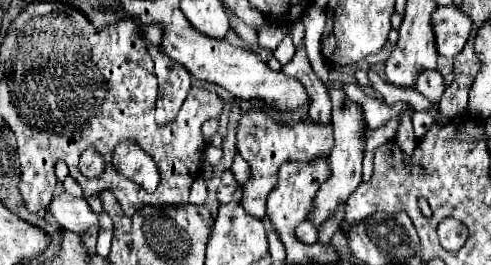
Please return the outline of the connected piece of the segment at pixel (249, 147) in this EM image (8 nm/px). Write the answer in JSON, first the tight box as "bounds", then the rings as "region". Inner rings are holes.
{"bounds":[237,109,333,217],"region":[[[253,109],[243,113],[237,127],[237,151],[251,167],[251,179],[243,183],[243,197],[241,207],[253,215],[263,217],[265,215],[265,199],[269,191],[275,187],[275,177],[279,165],[287,161],[315,161],[321,159],[323,153],[331,153],[333,149],[333,125],[321,125],[313,123],[309,117],[299,123],[277,123],[271,119],[263,109]]]}

